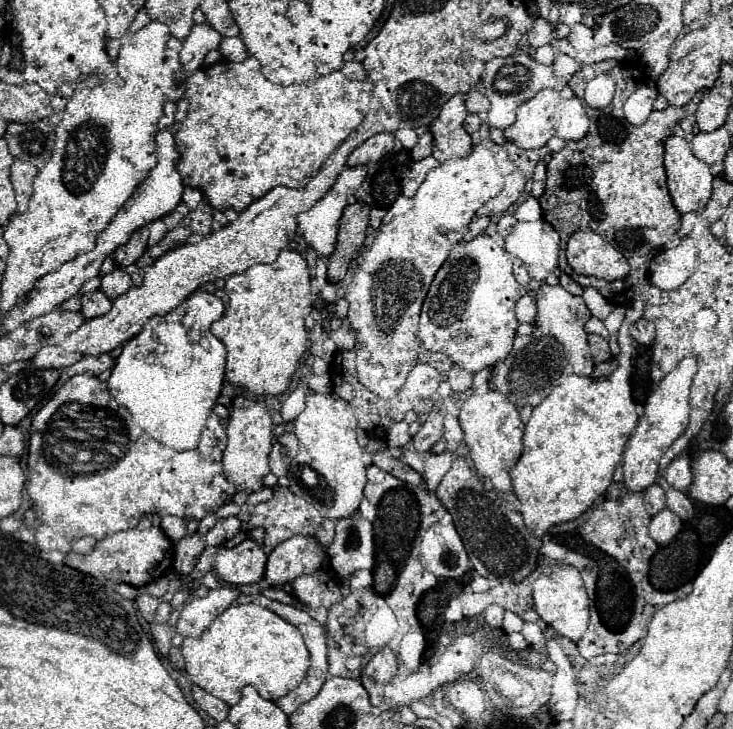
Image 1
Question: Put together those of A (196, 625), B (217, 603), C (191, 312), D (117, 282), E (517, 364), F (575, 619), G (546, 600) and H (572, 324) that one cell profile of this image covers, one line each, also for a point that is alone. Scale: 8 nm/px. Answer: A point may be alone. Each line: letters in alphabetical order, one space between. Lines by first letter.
A B
C
D
E H
F G

